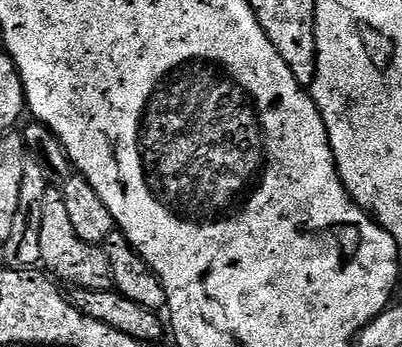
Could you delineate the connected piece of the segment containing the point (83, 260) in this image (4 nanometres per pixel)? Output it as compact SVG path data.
M57 185L50 186L47 201L43 205L43 229L39 233L39 253L40 266L54 280L62 284L70 283L70 288L82 287L92 291L114 290L111 265L104 246L83 241L75 233L67 214L67 201L63 201L63 190Z

